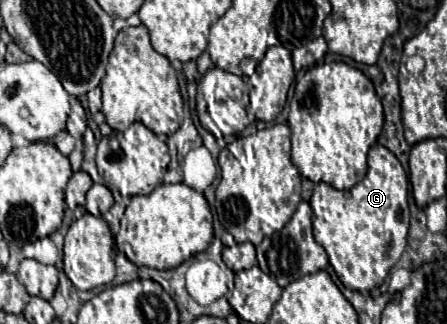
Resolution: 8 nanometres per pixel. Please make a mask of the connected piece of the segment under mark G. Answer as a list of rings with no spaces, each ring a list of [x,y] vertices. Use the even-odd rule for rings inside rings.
[[[384,145],[368,151],[368,173],[348,191],[320,183],[310,199],[314,211],[314,239],[326,249],[330,265],[344,287],[372,291],[384,283],[406,247],[408,235],[408,177],[396,155]]]

